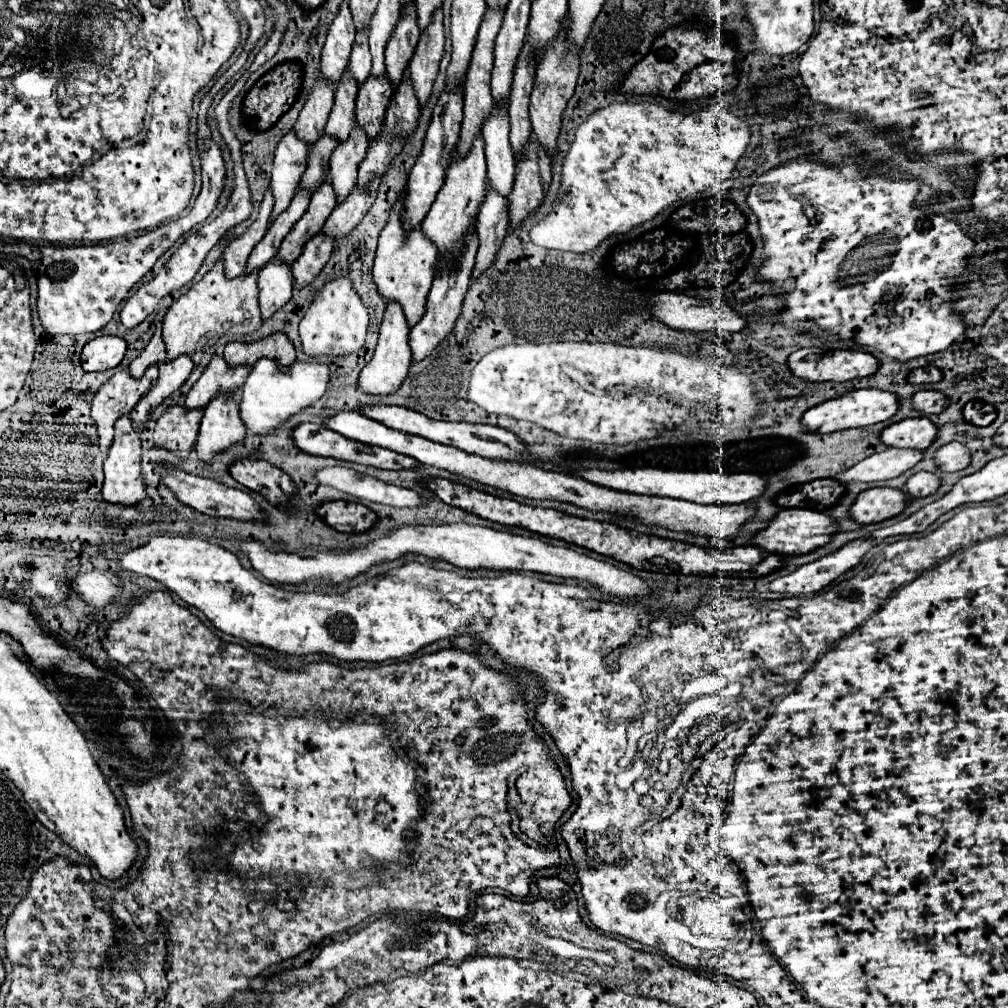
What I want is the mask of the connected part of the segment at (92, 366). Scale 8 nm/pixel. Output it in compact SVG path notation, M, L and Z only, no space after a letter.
M99 336L85 344L81 352L81 366L85 372L99 372L119 366L127 350L127 342L119 336Z

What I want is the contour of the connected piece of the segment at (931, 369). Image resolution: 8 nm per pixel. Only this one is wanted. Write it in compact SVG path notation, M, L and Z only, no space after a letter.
M925 366L925 368L917 368L909 374L909 382L911 384L931 384L931 382L939 382L943 378L943 372L935 366Z

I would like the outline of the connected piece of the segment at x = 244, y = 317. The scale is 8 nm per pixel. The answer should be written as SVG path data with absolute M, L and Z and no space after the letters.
M219 260L203 278L195 282L189 292L181 294L173 302L163 320L163 342L167 350L167 360L175 360L181 354L193 356L193 364L199 366L201 354L211 348L221 336L247 336L259 330L261 312L257 304L257 272L243 274L239 278L227 280L223 274L223 262Z

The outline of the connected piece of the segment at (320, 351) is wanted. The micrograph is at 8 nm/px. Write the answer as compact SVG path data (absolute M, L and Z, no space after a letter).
M335 278L327 282L319 294L315 296L313 304L309 306L307 314L303 316L299 324L299 336L303 352L311 358L319 356L349 356L363 348L365 344L365 332L367 332L369 316L367 308L363 306L359 294L355 292L351 280L347 278Z

